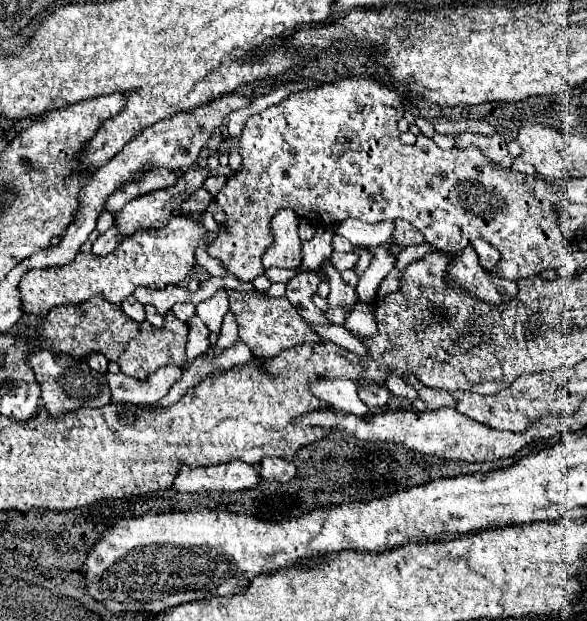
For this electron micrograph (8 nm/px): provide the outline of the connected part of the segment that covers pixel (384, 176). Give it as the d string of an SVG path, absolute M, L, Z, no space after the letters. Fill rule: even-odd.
M353 77L295 93L287 101L269 107L263 113L251 115L241 135L241 157L245 169L229 177L223 191L215 197L227 215L225 227L229 227L229 231L221 231L209 245L207 253L217 257L227 273L237 277L241 283L253 281L263 273L261 257L273 243L269 229L271 219L277 211L291 209L303 219L325 225L341 223L349 217L367 223L405 219L425 235L429 245L441 251L463 251L471 241L485 239L493 247L501 249L501 263L493 273L509 281L535 277L547 269L559 269L567 259L571 259L571 247L565 243L561 229L557 227L557 215L553 215L553 207L559 199L553 185L535 175L497 167L473 147L467 147L465 151L439 149L425 135L419 135L415 145L403 145L397 121L404 113L405 105L395 91L377 81Z

